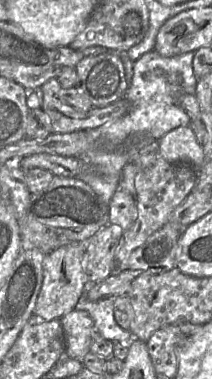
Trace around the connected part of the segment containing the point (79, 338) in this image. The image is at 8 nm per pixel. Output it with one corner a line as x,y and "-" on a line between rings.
76,308
60,318
64,334
64,355
81,360
94,341
95,328
91,316

